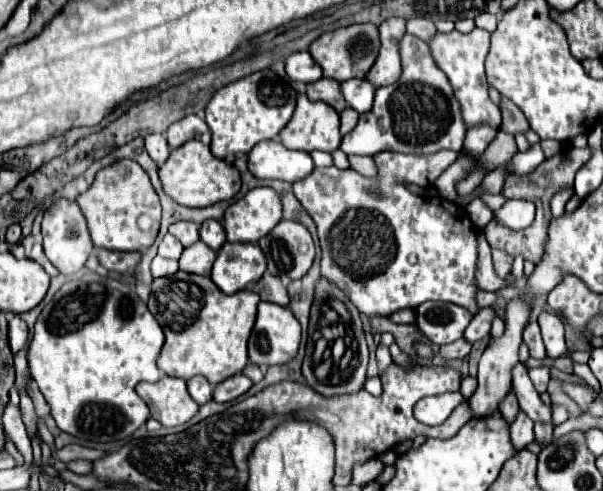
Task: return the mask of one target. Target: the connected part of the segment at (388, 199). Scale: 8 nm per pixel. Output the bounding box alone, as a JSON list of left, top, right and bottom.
[293,151,479,317]

